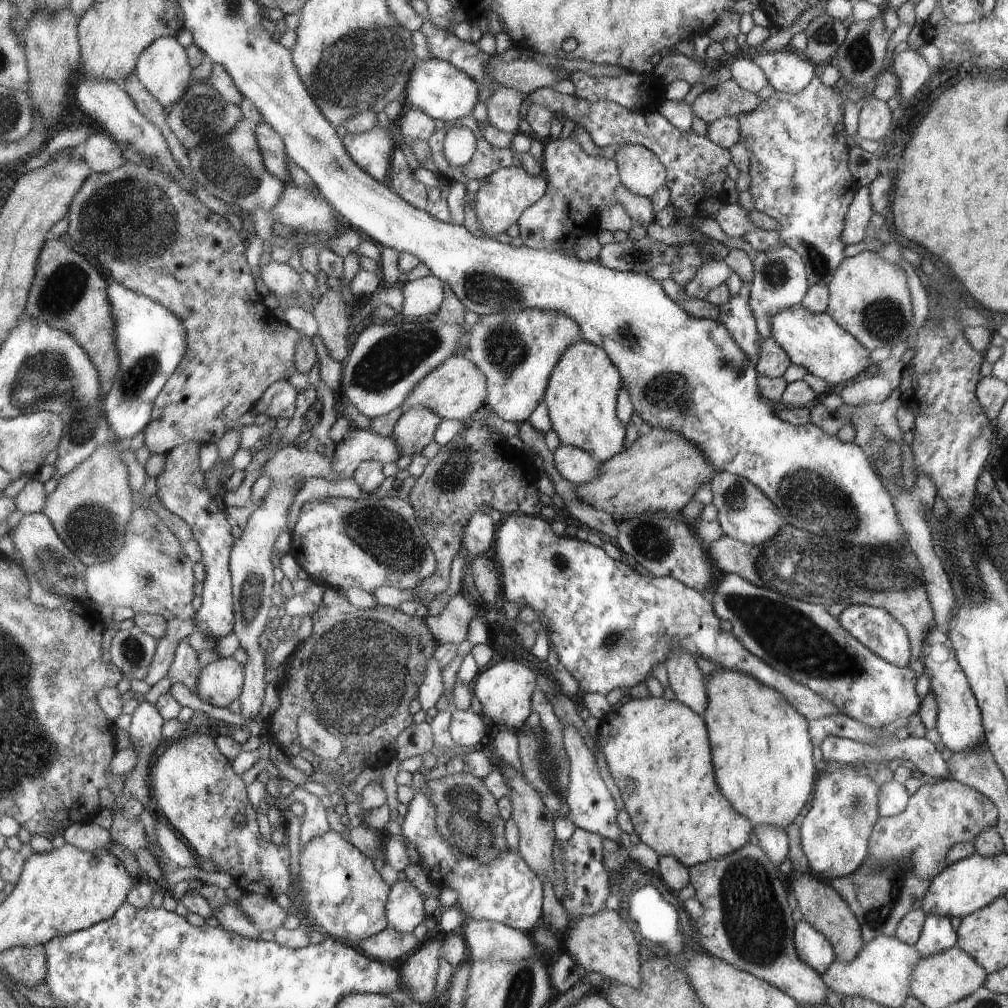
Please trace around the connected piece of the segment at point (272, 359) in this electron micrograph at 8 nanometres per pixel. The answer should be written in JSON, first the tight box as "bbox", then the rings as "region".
{"bbox":[65,160,301,454],"region":[[[126,160],[125,164],[109,173],[90,173],[88,180],[82,185],[80,192],[73,198],[69,207],[69,213],[65,216],[68,221],[69,245],[72,250],[86,257],[90,262],[95,263],[104,273],[112,278],[112,281],[120,283],[130,290],[137,291],[151,299],[154,299],[162,306],[168,307],[178,319],[180,319],[186,330],[188,330],[188,352],[186,352],[181,364],[173,376],[169,378],[168,384],[157,397],[154,405],[152,418],[143,430],[146,448],[151,454],[168,452],[189,442],[198,443],[200,446],[210,443],[217,443],[229,429],[238,429],[238,418],[253,407],[265,394],[265,390],[276,381],[285,380],[297,372],[296,368],[296,348],[297,342],[301,341],[301,336],[296,329],[293,329],[286,322],[277,321],[272,314],[272,304],[264,300],[261,293],[257,290],[256,280],[252,277],[250,269],[252,266],[246,261],[246,234],[236,233],[230,226],[226,218],[208,209],[192,191],[188,191],[181,183],[175,183],[168,173],[151,169],[146,165],[136,164]]]}

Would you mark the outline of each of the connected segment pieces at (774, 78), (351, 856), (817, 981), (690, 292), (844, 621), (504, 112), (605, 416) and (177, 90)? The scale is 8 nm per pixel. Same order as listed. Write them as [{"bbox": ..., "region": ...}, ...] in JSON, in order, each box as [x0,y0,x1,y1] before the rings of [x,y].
[{"bbox":[752,48,816,93],"region":[[[790,48],[768,52],[760,49],[752,60],[765,71],[770,86],[783,93],[800,92],[816,76],[811,60]]]},{"bbox":[298,830,392,948],"region":[[[330,830],[322,836],[313,838],[300,853],[300,864],[302,881],[298,882],[298,889],[300,888],[298,892],[302,892],[302,896],[305,896],[307,920],[320,926],[326,934],[358,948],[361,940],[376,936],[389,926],[385,909],[388,907],[389,892],[392,887],[380,877],[372,859],[354,847],[350,841],[342,838],[340,833]]]},{"bbox":[689,843,828,1007],"region":[[[751,843],[738,849],[736,853],[727,854],[724,858],[690,867],[689,882],[696,890],[698,902],[701,902],[704,907],[703,916],[696,920],[694,929],[698,929],[700,944],[710,955],[777,986],[805,1007],[822,1006],[826,1004],[828,984],[818,970],[814,970],[797,954],[794,942],[796,924],[792,920],[792,912],[788,906],[786,884],[780,878],[778,869],[765,851]]]},{"bbox":[683,261,732,300],"region":[[[708,261],[697,270],[696,276],[683,289],[690,298],[706,300],[706,294],[712,288],[726,284],[730,276],[732,276],[732,269],[725,261]]]},{"bbox":[840,604,912,667],"region":[[[855,604],[847,605],[840,614],[841,625],[850,634],[854,635],[864,646],[869,647],[874,654],[899,667],[908,666],[912,660],[912,636],[908,633],[906,626],[898,622],[894,615],[880,607],[870,605]]]},{"bbox":[485,86,524,134],"region":[[[498,86],[485,102],[487,121],[499,131],[517,134],[523,96],[524,94],[516,89]]]},{"bbox":[544,341,626,463],"region":[[[588,341],[570,345],[557,362],[544,396],[551,428],[561,444],[582,449],[601,463],[621,453],[626,428],[616,414],[616,394],[620,388],[622,380],[617,365],[602,347]]]},{"bbox":[134,37,192,110],"region":[[[164,37],[154,41],[137,62],[134,74],[144,85],[144,88],[162,105],[166,110],[176,101],[180,101],[186,89],[192,84],[190,78],[190,66],[186,49],[178,43],[176,37]]]}]

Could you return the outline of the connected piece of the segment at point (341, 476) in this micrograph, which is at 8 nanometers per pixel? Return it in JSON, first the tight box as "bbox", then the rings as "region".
{"bbox":[333,427,401,480],"region":[[[351,427],[333,452],[333,472],[337,472],[337,480],[348,480],[364,460],[379,460],[383,465],[387,462],[400,462],[401,447],[392,437],[383,437],[370,429]]]}

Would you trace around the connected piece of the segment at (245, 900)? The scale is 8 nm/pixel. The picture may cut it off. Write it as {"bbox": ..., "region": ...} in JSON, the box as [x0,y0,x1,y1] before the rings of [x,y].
{"bbox":[237,893,289,932],"region":[[[243,893],[237,905],[261,932],[264,930],[275,932],[277,927],[283,926],[289,914],[284,912],[273,898],[258,893]]]}

